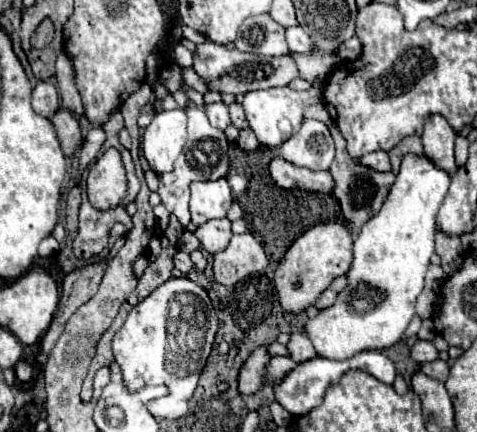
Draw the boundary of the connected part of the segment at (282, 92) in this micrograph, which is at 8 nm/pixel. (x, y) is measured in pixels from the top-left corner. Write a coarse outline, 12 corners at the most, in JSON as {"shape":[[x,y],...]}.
{"shape":[[320,89],[250,91],[250,129],[270,149],[298,131]]}

